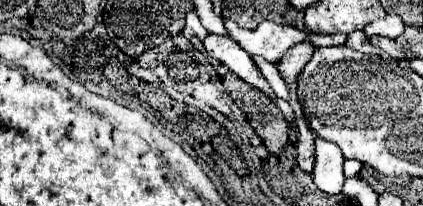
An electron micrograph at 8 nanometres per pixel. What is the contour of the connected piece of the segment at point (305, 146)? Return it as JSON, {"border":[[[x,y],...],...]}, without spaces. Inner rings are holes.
{"border":[[[290,89],[290,105],[296,113],[296,119],[298,119],[298,165],[300,169],[304,171],[312,171],[314,169],[314,161],[316,161],[316,155],[314,155],[314,137],[306,125],[306,119],[304,119],[304,113],[300,109],[300,103],[296,99],[296,89]]]}

